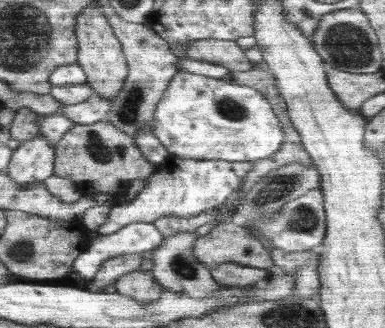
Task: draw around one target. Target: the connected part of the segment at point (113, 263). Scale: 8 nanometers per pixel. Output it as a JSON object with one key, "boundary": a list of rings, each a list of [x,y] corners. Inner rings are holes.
{"boundary":[[[132,253],[118,255],[102,262],[93,281],[90,281],[85,287],[94,292],[102,292],[102,288],[114,284],[114,281],[123,274],[136,270],[144,260],[144,253]]]}

